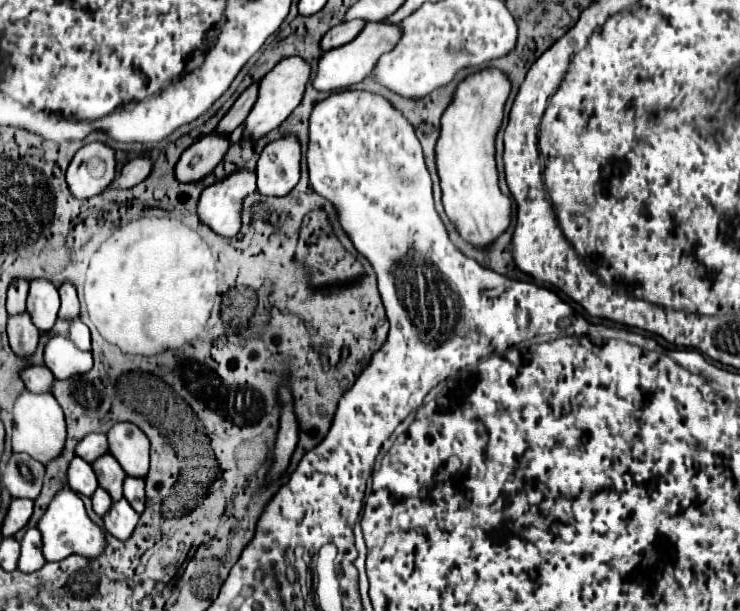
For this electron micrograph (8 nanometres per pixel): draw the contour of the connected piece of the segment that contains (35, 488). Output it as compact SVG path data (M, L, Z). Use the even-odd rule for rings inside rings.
M14 454L8 462L8 476L2 476L2 482L14 498L36 500L40 490L42 490L46 470L44 470L42 464L38 464L34 458L28 456L28 476L18 476L18 464L24 462L24 460L26 460L26 456L18 460L18 454ZM14 472L16 472L16 476L12 476Z

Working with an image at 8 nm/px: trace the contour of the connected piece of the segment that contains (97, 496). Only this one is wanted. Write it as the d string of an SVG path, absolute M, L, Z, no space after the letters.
M98 488L98 490L92 494L92 508L94 508L94 512L96 512L98 516L104 516L104 514L110 510L110 506L112 506L112 498L108 496L106 490Z

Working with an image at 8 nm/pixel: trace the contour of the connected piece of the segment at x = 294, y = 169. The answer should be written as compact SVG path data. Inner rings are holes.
M294 134L266 144L256 166L258 192L264 196L286 196L300 180L300 160L302 150Z

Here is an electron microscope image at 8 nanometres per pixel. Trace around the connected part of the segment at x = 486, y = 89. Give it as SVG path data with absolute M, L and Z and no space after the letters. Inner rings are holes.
M484 68L466 76L442 114L442 132L436 144L436 166L442 186L442 204L456 232L468 244L486 248L510 226L510 198L498 188L494 140L502 126L510 80L498 68Z

